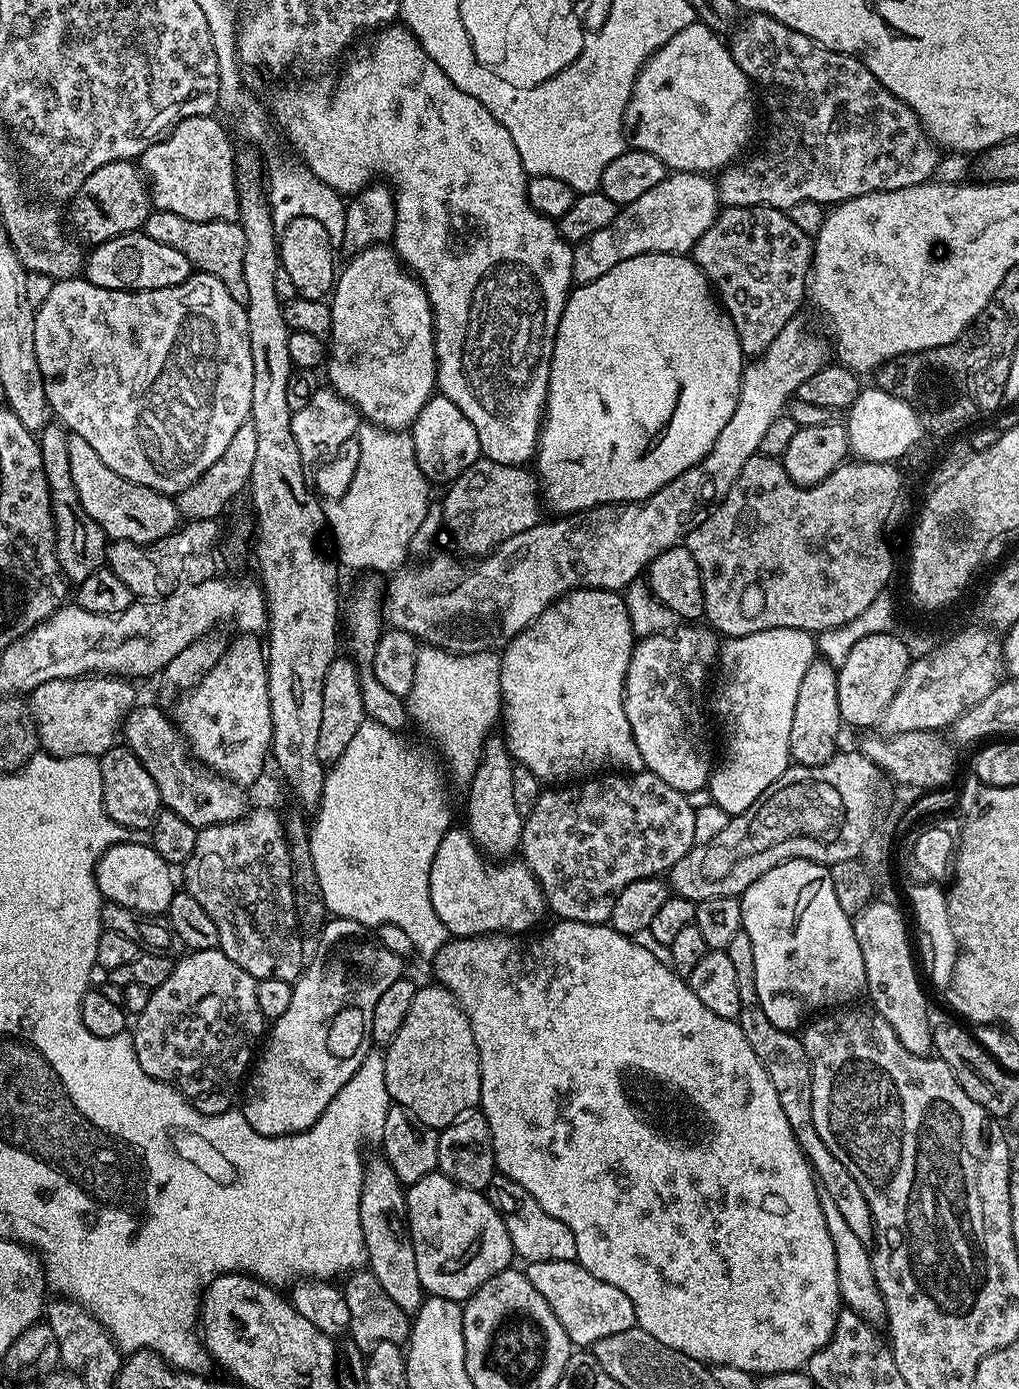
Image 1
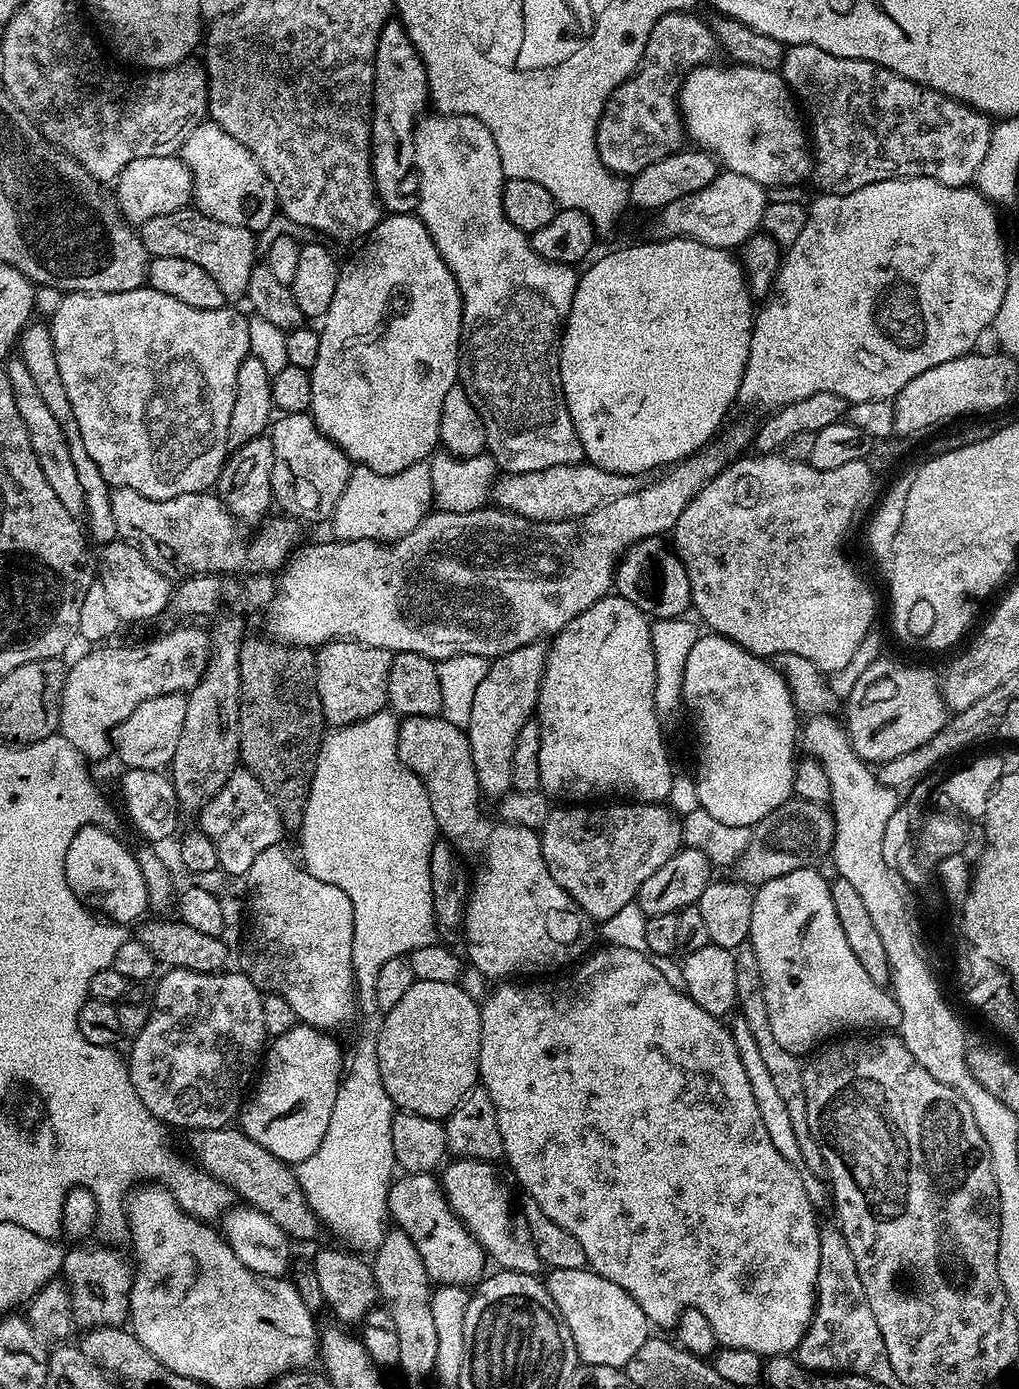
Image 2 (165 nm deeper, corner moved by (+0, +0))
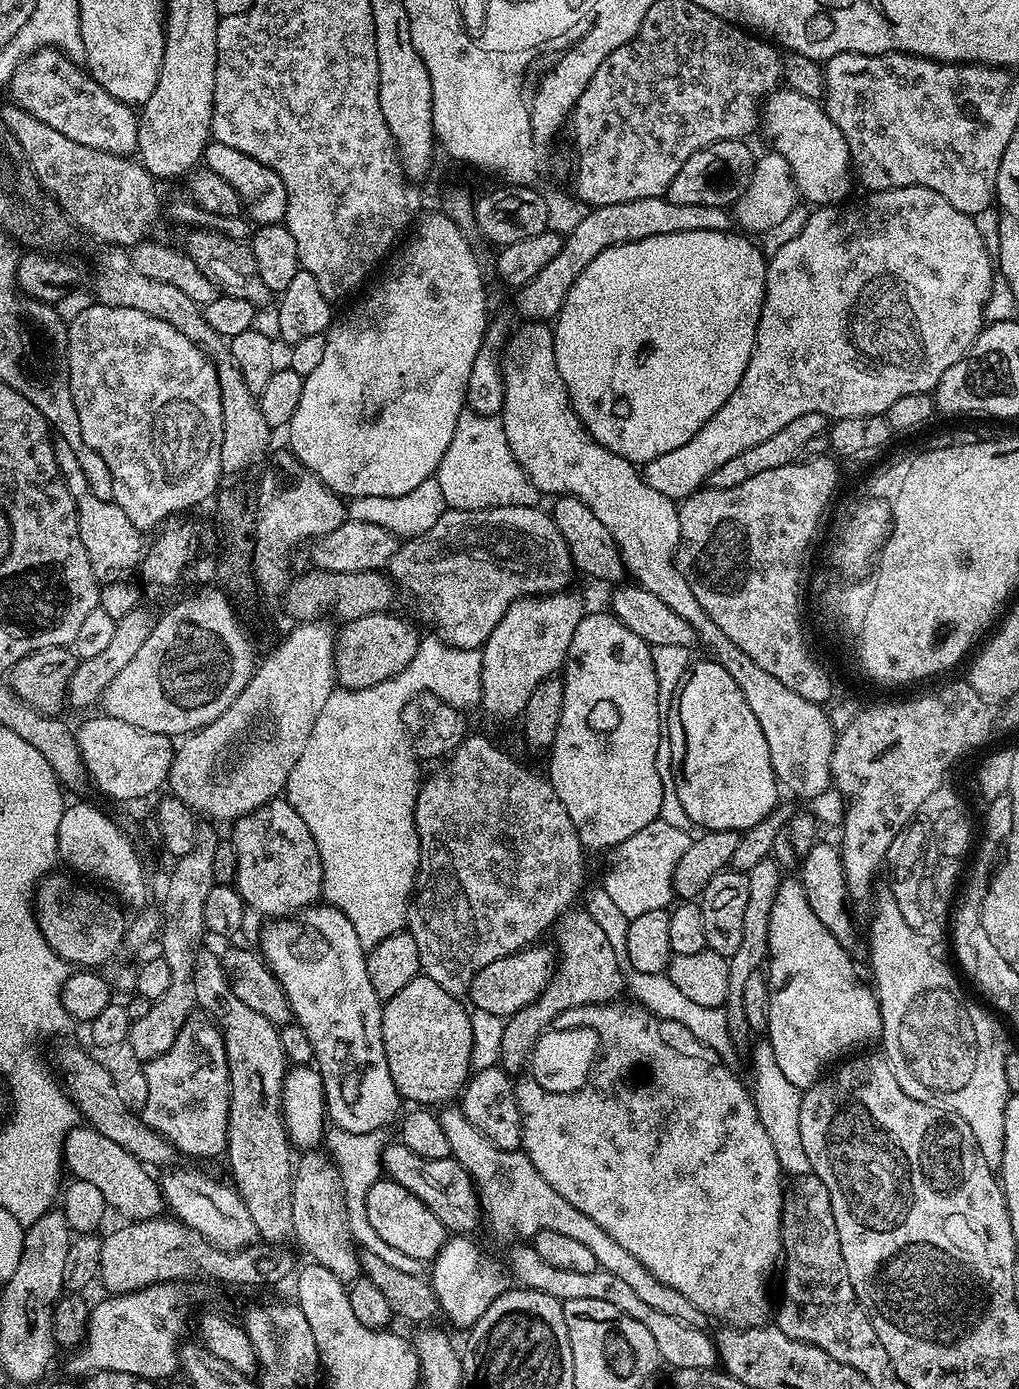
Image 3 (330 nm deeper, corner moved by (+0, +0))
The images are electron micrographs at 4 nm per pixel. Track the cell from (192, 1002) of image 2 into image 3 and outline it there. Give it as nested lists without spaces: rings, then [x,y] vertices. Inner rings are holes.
[[[193,1015],[182,1026],[174,1046],[158,1058],[147,1061],[144,1068],[144,1112],[142,1119],[172,1143],[181,1157],[216,1156],[228,1147],[228,1118],[232,1110],[232,1079],[228,1076],[228,1059],[219,1028],[203,1015]]]

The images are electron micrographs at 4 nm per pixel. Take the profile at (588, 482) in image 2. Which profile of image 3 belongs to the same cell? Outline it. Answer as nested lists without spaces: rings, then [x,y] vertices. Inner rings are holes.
[[[898,187],[889,188],[886,191],[869,193],[866,200],[853,199],[851,202],[839,204],[825,204],[809,211],[806,226],[802,226],[802,234],[786,242],[778,254],[774,254],[767,261],[768,273],[766,274],[766,290],[762,293],[762,314],[758,318],[758,330],[754,350],[750,354],[750,362],[746,366],[746,374],[742,374],[742,382],[722,402],[722,406],[686,442],[686,446],[678,446],[678,450],[670,450],[670,454],[662,454],[658,458],[649,460],[643,465],[642,475],[644,481],[658,494],[666,494],[666,498],[677,502],[683,502],[689,496],[699,492],[707,485],[710,474],[718,470],[718,466],[725,464],[728,459],[742,454],[742,450],[750,450],[750,446],[758,446],[758,442],[766,442],[773,434],[778,434],[782,426],[794,422],[802,414],[822,414],[832,420],[841,420],[851,416],[884,416],[898,398],[905,394],[918,394],[919,392],[931,393],[937,382],[970,350],[970,346],[978,338],[978,334],[986,327],[984,319],[984,306],[992,292],[994,262],[989,258],[985,243],[978,234],[975,219],[960,212],[951,206],[946,198],[942,198],[936,191],[926,187]]]

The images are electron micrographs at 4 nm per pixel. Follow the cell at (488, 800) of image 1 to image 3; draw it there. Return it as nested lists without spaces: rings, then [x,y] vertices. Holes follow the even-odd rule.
[[[572,590],[552,592],[549,596],[527,596],[510,606],[506,614],[502,614],[502,622],[494,626],[490,638],[485,642],[480,657],[482,658],[482,690],[479,707],[484,708],[488,716],[496,720],[512,720],[523,713],[526,702],[530,702],[530,694],[548,676],[557,675],[564,667],[564,659],[570,650],[570,638],[574,638],[574,630],[578,630],[578,622],[586,614],[586,607]]]

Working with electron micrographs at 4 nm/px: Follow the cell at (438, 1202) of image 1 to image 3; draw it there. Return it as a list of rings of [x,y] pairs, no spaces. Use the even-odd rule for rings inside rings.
[[[381,1178],[370,1186],[370,1194],[366,1194],[366,1202],[362,1205],[362,1212],[368,1219],[371,1235],[383,1238],[394,1250],[402,1250],[402,1254],[410,1254],[410,1258],[418,1258],[425,1262],[436,1259],[442,1250],[446,1239],[444,1223],[406,1186],[398,1186],[398,1182]]]

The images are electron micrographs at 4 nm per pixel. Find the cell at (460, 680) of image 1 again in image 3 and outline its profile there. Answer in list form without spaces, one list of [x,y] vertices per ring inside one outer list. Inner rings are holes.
[[[429,634],[421,639],[410,666],[394,674],[394,678],[386,678],[386,682],[362,690],[337,687],[330,698],[326,698],[326,706],[322,706],[322,714],[318,714],[310,738],[306,738],[302,758],[298,758],[294,770],[290,770],[286,799],[298,814],[302,814],[302,822],[306,822],[310,834],[314,834],[322,858],[323,899],[350,918],[350,926],[354,926],[358,942],[362,942],[366,950],[378,946],[378,942],[390,938],[390,934],[405,931],[408,922],[408,901],[416,886],[420,861],[414,806],[422,775],[418,757],[402,726],[402,710],[410,698],[436,686],[432,684],[448,684],[446,699],[456,708],[468,710],[471,704],[479,705],[482,690],[480,652],[474,648],[452,648],[439,636]]]

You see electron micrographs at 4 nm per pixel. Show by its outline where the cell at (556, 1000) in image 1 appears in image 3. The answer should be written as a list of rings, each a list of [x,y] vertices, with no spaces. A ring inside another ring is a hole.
[[[609,1002],[607,1004],[587,1004],[586,1006],[578,1006],[571,1008],[562,1013],[557,1018],[555,1027],[575,1028],[577,1026],[590,1027],[597,1032],[600,1039],[600,1047],[602,1051],[595,1062],[595,1067],[591,1071],[591,1076],[585,1082],[584,1087],[572,1093],[551,1093],[550,1090],[544,1090],[542,1086],[531,1078],[525,1080],[517,1079],[516,1101],[518,1102],[518,1110],[520,1111],[520,1121],[522,1122],[522,1138],[520,1139],[522,1151],[530,1158],[530,1162],[534,1162],[534,1170],[538,1170],[538,1174],[542,1174],[542,1178],[546,1178],[546,1182],[550,1182],[550,1186],[554,1186],[554,1190],[558,1190],[558,1194],[562,1194],[562,1198],[566,1198],[566,1202],[570,1202],[570,1206],[574,1206],[574,1210],[582,1210],[582,1214],[586,1214],[586,1218],[591,1218],[597,1226],[602,1226],[602,1230],[606,1230],[606,1234],[610,1234],[610,1238],[614,1238],[614,1242],[618,1242],[618,1246],[630,1250],[630,1254],[634,1254],[634,1258],[638,1258],[638,1262],[642,1262],[642,1266],[646,1266],[646,1270],[650,1270],[650,1274],[654,1274],[654,1278],[658,1278],[658,1282],[666,1282],[666,1286],[674,1286],[674,1290],[678,1290],[678,1294],[686,1294],[686,1298],[690,1298],[690,1302],[694,1302],[694,1306],[698,1306],[698,1310],[702,1310],[705,1316],[713,1321],[721,1320],[719,1323],[724,1326],[733,1328],[759,1328],[769,1323],[770,1317],[774,1312],[774,1300],[768,1297],[768,1283],[772,1280],[772,1271],[777,1271],[778,1261],[782,1256],[780,1246],[780,1219],[782,1218],[782,1208],[784,1206],[784,1194],[786,1191],[786,1176],[780,1170],[778,1162],[778,1154],[774,1154],[774,1146],[770,1143],[770,1134],[766,1134],[766,1126],[762,1126],[758,1110],[755,1109],[755,1102],[752,1100],[752,1094],[747,1083],[744,1084],[727,1068],[725,1061],[720,1056],[712,1052],[705,1044],[700,1044],[693,1034],[690,1034],[686,1027],[680,1025],[676,1021],[661,1020],[655,1016],[650,1009],[645,1008],[637,1002],[630,1004],[620,1004],[621,1002]]]

